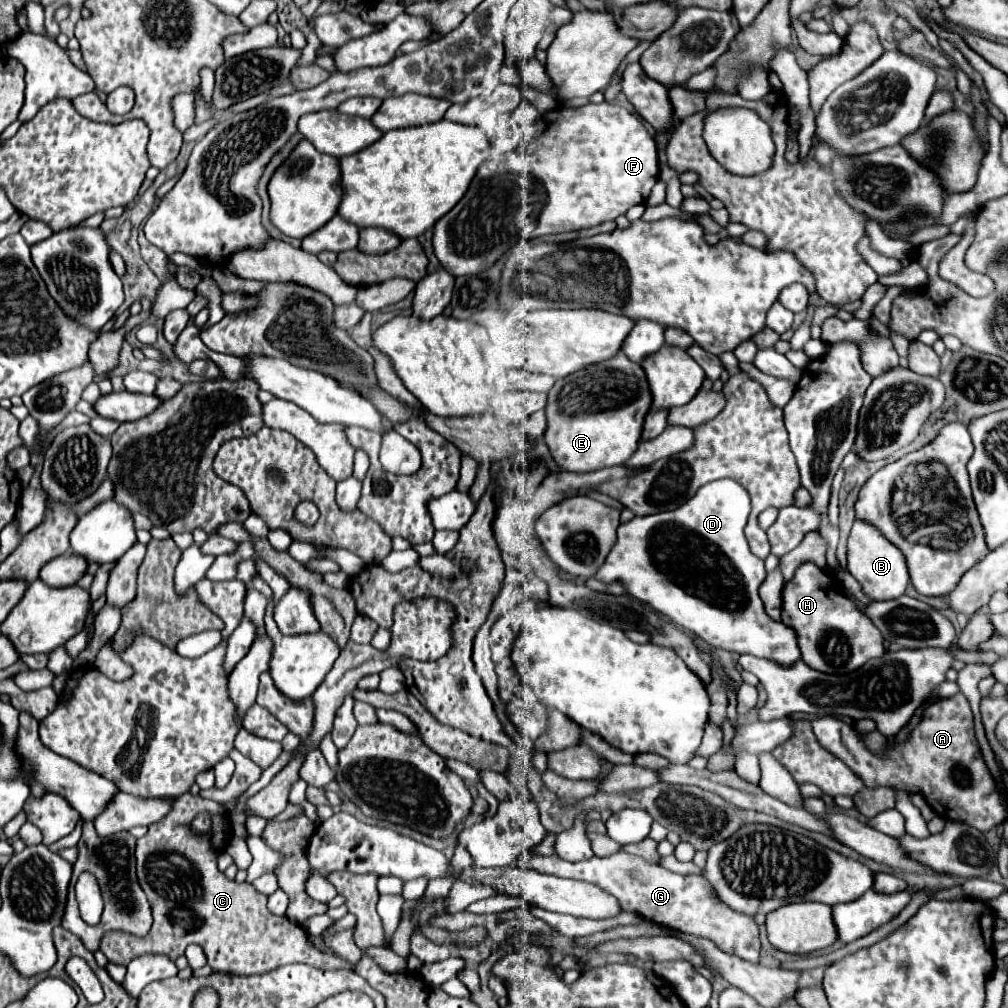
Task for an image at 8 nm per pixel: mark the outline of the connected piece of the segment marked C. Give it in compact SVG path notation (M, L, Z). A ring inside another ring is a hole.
M191 794L179 796L173 810L137 840L137 878L151 904L153 926L145 936L121 930L105 932L101 950L107 958L127 964L141 952L163 952L175 960L189 944L199 944L215 972L265 974L287 964L307 964L319 970L349 968L347 962L315 950L299 924L265 910L265 894L257 892L253 884L237 884L217 870L217 856L229 838L227 810L221 804ZM201 812L211 816L211 828L205 834L195 834L191 824Z

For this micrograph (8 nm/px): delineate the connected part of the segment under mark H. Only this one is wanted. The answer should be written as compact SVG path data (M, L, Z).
M803 562L803 566L799 566L795 570L793 580L787 582L787 586L783 588L783 612L781 612L781 616L783 616L781 618L783 624L793 628L795 634L797 634L801 660L805 664L809 664L811 668L819 670L819 672L825 672L825 674L847 674L847 672L853 672L853 670L861 668L867 660L885 654L881 632L871 624L871 620L867 616L863 616L841 594L841 590L833 582L833 578L829 574L821 572L821 568L815 566L813 562Z

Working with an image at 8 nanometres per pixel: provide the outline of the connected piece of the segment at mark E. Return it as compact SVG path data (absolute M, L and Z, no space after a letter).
M617 352L613 358L573 372L553 384L547 394L545 444L559 468L569 472L593 472L625 464L637 450L645 414L651 408L651 392L641 364Z

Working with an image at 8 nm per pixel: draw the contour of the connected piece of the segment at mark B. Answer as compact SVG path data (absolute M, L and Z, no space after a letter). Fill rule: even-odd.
M859 520L853 524L847 542L847 570L861 584L863 592L871 600L895 600L903 596L909 584L905 558L899 552L899 548L895 548L889 540L885 540L877 528L871 528L869 524L863 524Z

